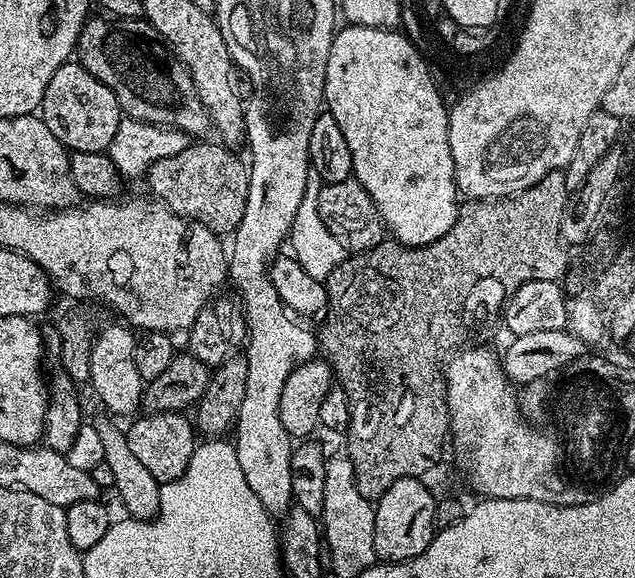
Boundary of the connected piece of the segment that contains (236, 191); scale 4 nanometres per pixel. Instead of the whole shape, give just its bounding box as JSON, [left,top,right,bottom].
[148,141,250,237]

